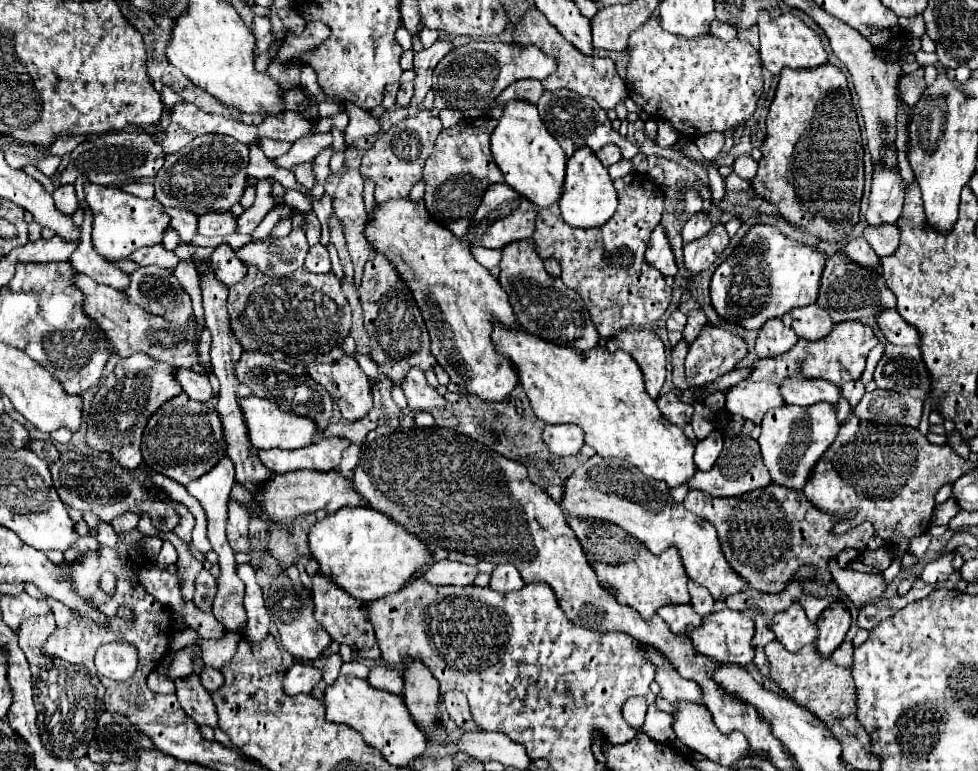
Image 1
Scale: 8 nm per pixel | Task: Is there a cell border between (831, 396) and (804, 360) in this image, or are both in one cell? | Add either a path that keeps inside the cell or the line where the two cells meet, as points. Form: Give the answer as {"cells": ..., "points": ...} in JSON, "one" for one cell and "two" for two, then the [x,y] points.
{"cells":"two","points":[[780,385],[787,377],[798,377],[799,379],[813,378],[827,380],[830,381],[830,384],[835,384],[838,388],[840,388]]}

